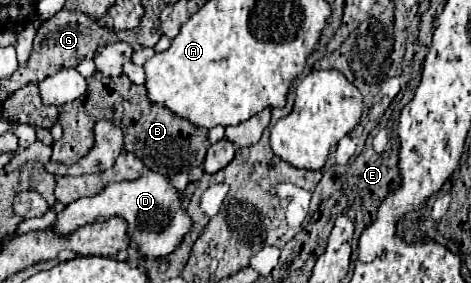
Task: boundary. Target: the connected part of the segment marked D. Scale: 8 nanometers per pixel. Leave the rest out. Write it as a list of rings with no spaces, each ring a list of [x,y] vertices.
[[[145,172],[137,180],[121,180],[113,182],[107,188],[103,188],[99,194],[89,198],[79,198],[71,202],[57,218],[55,230],[61,234],[71,234],[77,226],[85,226],[91,222],[103,222],[111,216],[119,216],[127,222],[127,236],[131,246],[137,248],[137,252],[145,260],[159,260],[169,254],[173,254],[185,234],[193,228],[193,220],[183,206],[181,192],[171,184],[171,178],[159,172]]]

